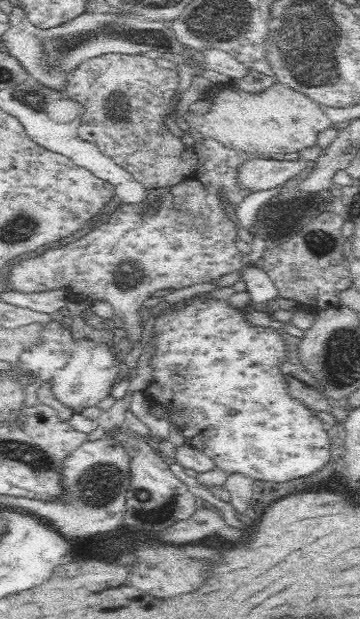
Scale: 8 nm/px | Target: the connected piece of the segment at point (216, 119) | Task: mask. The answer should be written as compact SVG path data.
M274 69L264 72L264 78L258 78L254 84L250 82L246 90L217 90L210 102L208 112L188 112L184 117L191 127L200 135L212 136L224 147L260 153L263 159L292 157L303 147L316 145L319 133L331 125L315 101L296 89L276 84Z

